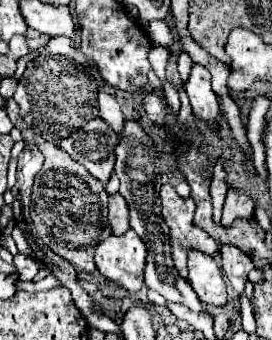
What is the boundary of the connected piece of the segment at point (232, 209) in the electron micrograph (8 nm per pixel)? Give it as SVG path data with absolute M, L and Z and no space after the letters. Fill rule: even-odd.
M229 190L224 202L221 225L228 227L235 219L251 218L254 214L254 200L238 190Z

